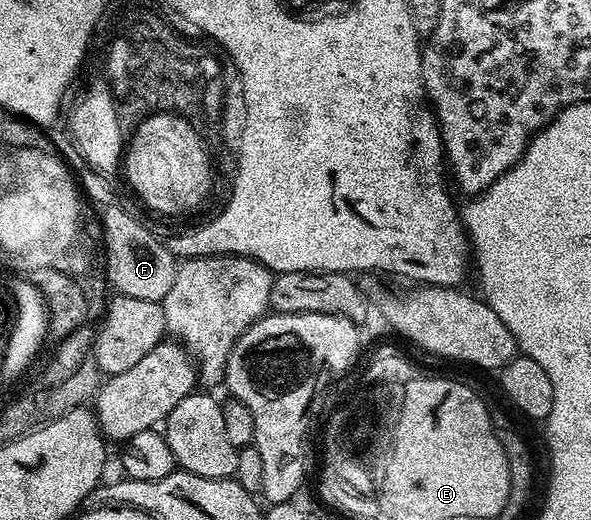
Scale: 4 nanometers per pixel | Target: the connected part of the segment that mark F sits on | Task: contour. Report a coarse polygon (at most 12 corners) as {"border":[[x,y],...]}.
{"border":[[101,215],[107,282],[162,303],[177,257],[142,219]]}

